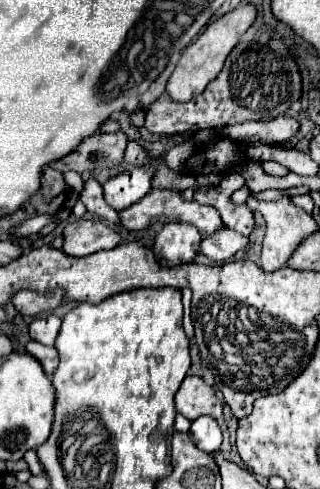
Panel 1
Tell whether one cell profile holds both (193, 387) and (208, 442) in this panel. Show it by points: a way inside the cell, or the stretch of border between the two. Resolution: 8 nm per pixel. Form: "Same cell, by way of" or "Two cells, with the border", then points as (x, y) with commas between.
Two cells, with the border (192, 422), (195, 421), (195, 419), (198, 419), (199, 417), (205, 415), (214, 417), (216, 420), (220, 422)

